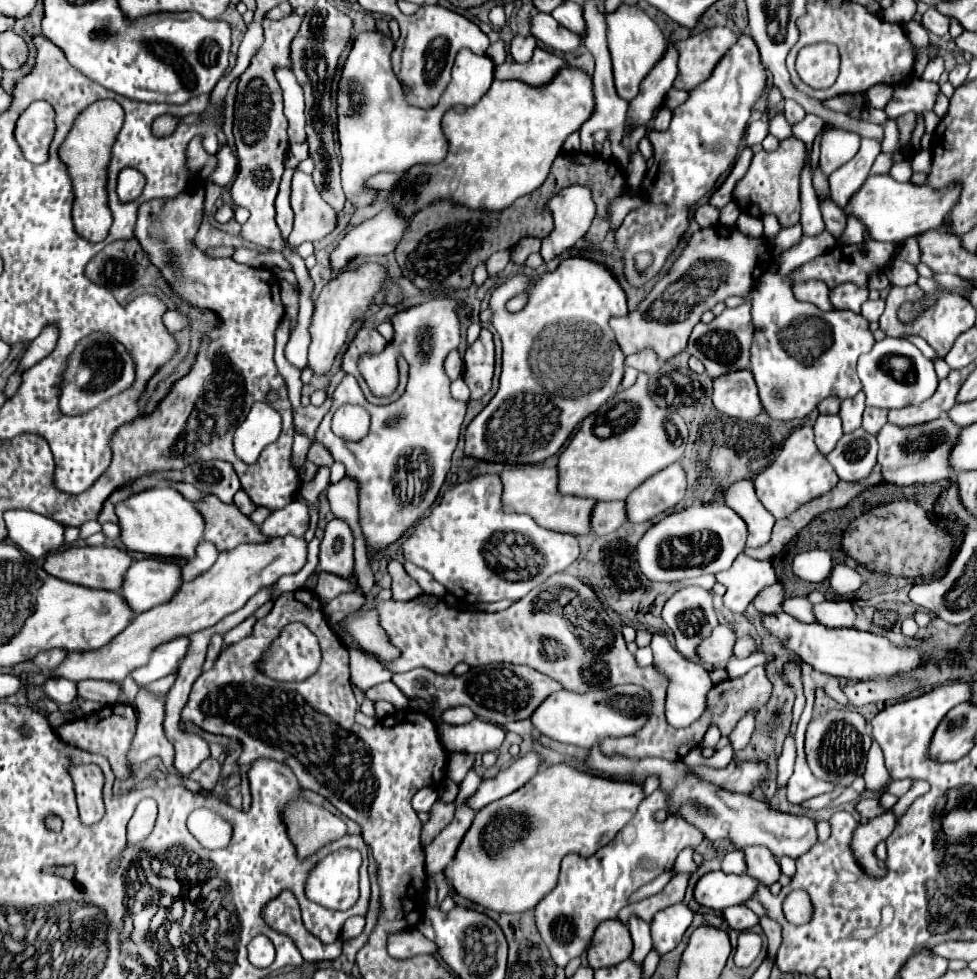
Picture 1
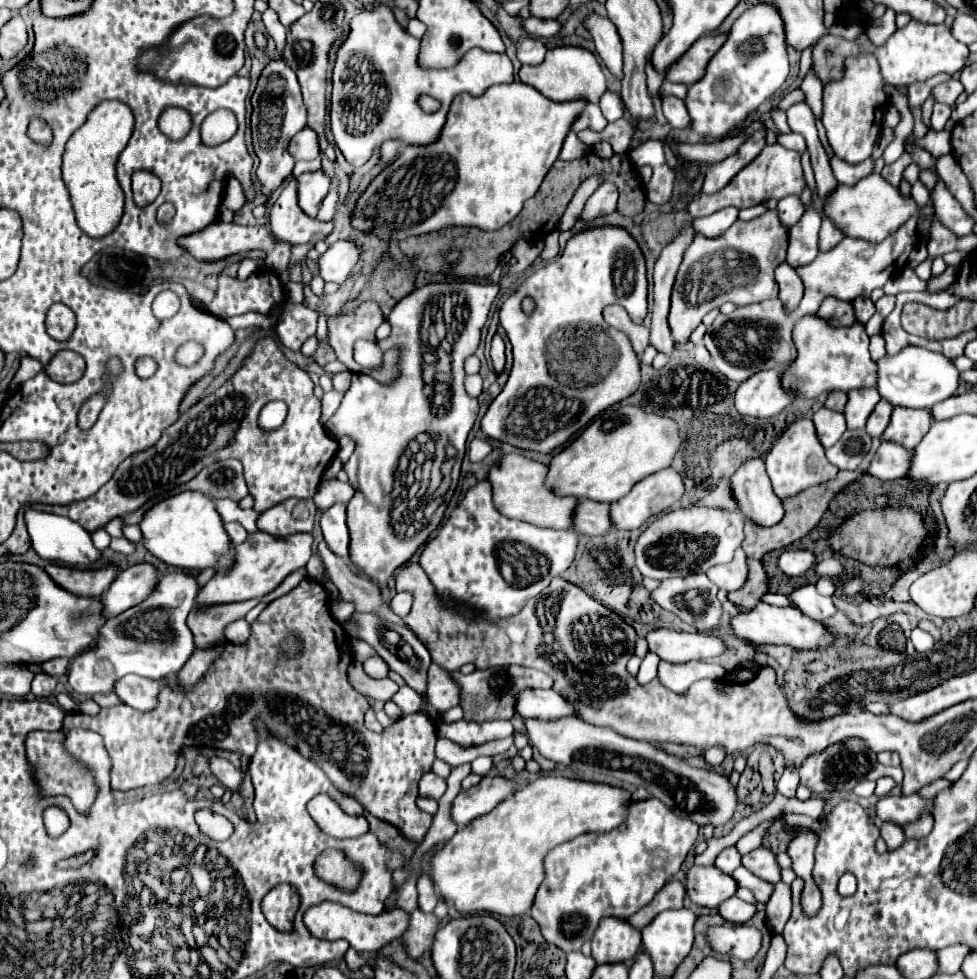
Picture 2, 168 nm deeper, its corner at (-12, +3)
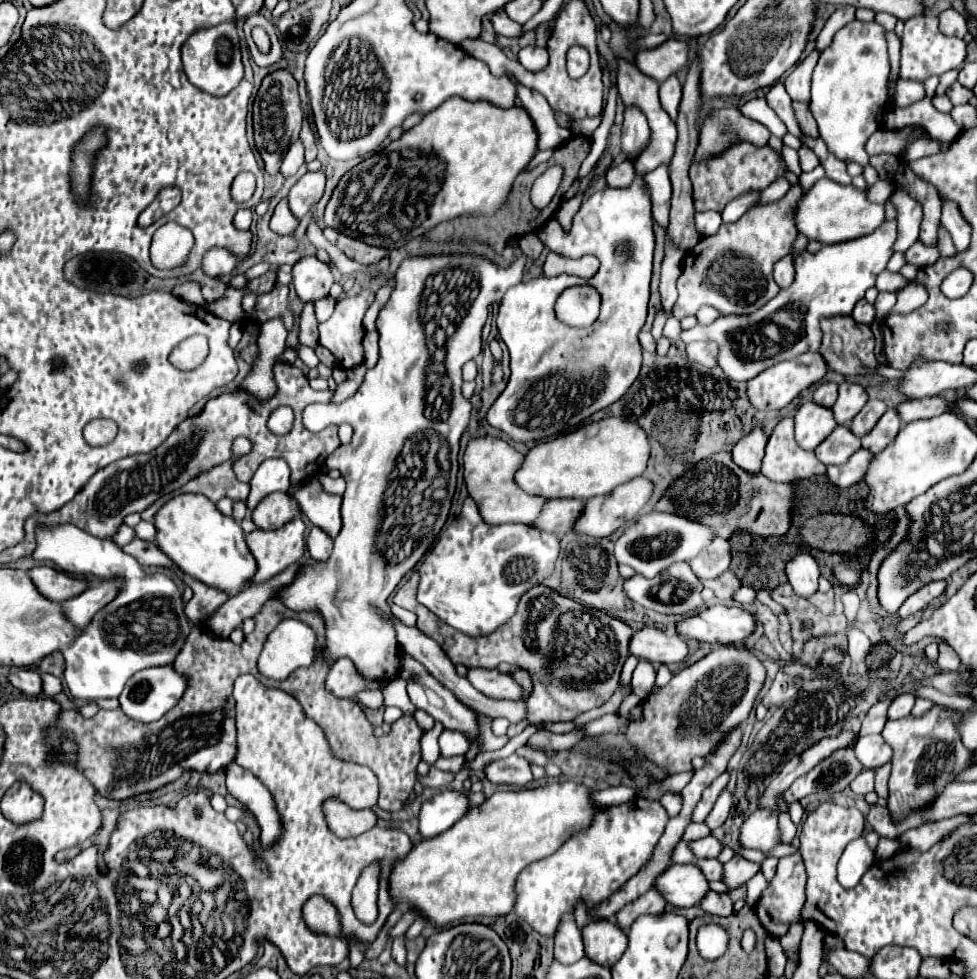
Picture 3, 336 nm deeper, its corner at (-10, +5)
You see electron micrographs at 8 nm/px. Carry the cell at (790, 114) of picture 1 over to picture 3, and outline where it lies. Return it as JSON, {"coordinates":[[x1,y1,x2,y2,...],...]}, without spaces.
{"coordinates":[[776,82,776,86,770,86,770,90,766,92,766,102,782,118,782,122,788,126,788,132,800,138,802,132,800,132,800,126,798,126,798,122,794,118,792,100,788,98,788,92,784,90,782,82]]}

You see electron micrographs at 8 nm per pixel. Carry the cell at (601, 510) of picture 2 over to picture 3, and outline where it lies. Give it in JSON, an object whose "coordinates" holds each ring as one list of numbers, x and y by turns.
{"coordinates":[[546,500,540,518,536,518,536,522,532,524,544,532,566,534,572,530,572,524,580,516,582,508,582,500]]}

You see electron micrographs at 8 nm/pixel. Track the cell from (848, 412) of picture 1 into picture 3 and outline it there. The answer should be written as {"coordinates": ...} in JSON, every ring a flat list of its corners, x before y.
{"coordinates":[[842,382,838,386,838,400,832,406,834,418,838,424,848,424,866,404,868,394,862,386,858,384,850,384,850,382]]}

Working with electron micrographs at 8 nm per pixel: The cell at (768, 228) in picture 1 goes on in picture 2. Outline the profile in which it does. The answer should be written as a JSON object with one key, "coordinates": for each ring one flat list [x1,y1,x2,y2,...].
{"coordinates":[[792,196,780,200,776,210,778,210,778,218,782,218,786,228,792,228,802,218,802,214,804,214,802,202,798,198,792,198]]}

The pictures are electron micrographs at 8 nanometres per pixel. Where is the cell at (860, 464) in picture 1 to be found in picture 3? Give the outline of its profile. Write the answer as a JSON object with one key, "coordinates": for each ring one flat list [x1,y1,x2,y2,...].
{"coordinates":[[836,426,836,430,820,442,814,450,822,464,844,464,860,448,860,438,856,438,846,426]]}

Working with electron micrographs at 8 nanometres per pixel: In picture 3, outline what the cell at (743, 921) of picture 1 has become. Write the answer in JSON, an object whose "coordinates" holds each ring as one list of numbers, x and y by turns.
{"coordinates":[[710,890,710,894,704,894,704,898,700,900,698,908,702,908,708,914,714,914,714,916,730,916,732,914,732,900,724,892]]}

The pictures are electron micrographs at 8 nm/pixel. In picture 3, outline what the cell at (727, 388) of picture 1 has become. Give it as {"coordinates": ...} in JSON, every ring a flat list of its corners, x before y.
{"coordinates":[[818,352,800,354,788,362,780,362,776,366,770,366,768,370,764,370,756,378,752,378,748,382,748,398,750,398,752,406,758,410,780,410,786,404,790,404,792,398,796,398,804,388,822,380,826,372,828,372,828,364,824,364,824,358]]}

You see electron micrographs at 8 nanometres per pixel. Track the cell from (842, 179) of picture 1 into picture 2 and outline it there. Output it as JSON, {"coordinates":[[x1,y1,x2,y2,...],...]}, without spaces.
{"coordinates":[[834,156,830,160,832,164,832,172,836,176,836,180,844,186,854,186,858,180,870,176,874,172,874,160,864,160,862,164,848,164,844,160,840,160,838,156]]}

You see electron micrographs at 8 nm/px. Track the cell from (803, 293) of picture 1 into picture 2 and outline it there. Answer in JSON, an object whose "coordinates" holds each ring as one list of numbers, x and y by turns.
{"coordinates":[[828,296,822,304,818,314,832,324,842,324,842,326,852,326,856,322,854,318,854,308,846,300,834,300,834,296]]}

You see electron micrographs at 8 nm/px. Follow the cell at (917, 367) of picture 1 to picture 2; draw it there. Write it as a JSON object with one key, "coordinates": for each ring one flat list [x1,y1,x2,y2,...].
{"coordinates":[[906,346,902,352,890,356,882,356,878,362,878,392,892,406,904,408,932,408,934,404,950,398,958,388,958,370,952,360,938,352,930,352,928,348]]}

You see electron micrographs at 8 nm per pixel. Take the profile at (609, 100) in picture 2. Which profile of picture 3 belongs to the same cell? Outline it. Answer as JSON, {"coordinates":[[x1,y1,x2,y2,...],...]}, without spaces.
{"coordinates":[[594,116,594,118,584,118,584,120,576,120,572,126,570,126,570,130,572,130,572,134,576,134,576,136,592,136,592,132,600,126,600,116]]}

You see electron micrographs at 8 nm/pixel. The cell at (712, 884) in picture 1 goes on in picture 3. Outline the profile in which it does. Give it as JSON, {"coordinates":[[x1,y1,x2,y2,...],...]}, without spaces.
{"coordinates":[[670,864,662,874,658,874,652,888,662,894,666,904,690,908,708,892,708,880,694,864]]}

